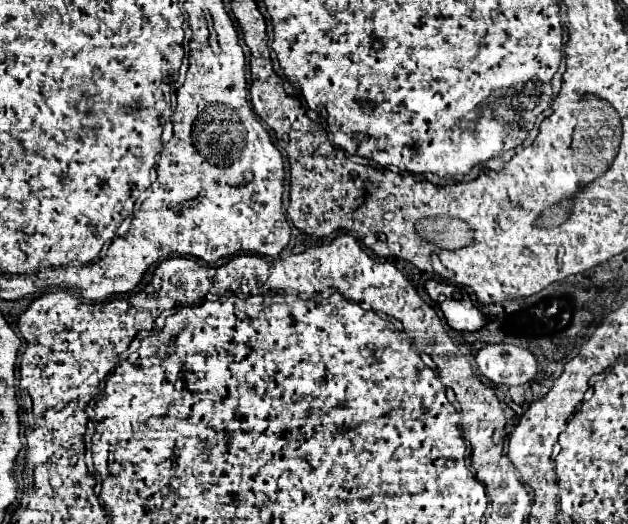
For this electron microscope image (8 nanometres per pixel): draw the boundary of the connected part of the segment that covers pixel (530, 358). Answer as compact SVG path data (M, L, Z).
M486 345L476 355L478 369L496 385L524 385L538 373L536 357L516 345Z

